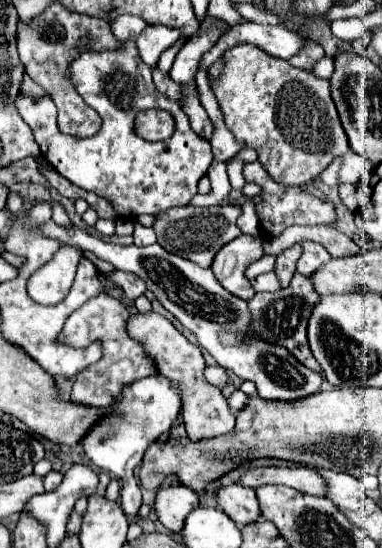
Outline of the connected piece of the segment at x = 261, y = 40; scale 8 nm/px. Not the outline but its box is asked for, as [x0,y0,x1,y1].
[198,23,306,69]

